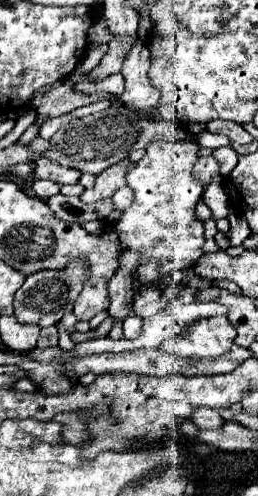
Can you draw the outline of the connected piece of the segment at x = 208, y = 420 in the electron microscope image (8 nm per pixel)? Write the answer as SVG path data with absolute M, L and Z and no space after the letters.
M199 407L195 413L193 413L193 423L199 427L199 429L219 429L225 419L219 415L219 411L215 409L209 409L209 407Z

